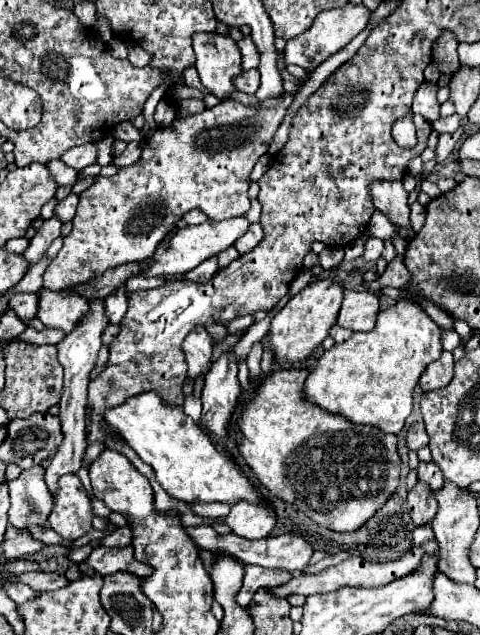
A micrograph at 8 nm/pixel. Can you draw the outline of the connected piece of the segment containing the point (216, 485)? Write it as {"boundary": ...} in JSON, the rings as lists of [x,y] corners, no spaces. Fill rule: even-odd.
{"boundary":[[[152,390],[128,398],[126,404],[106,408],[104,422],[114,428],[116,434],[122,436],[146,464],[154,468],[156,480],[172,498],[194,504],[214,500],[228,504],[238,500],[260,502],[248,478],[238,470],[236,464],[216,450],[210,436],[184,414],[182,406],[164,402]]]}

